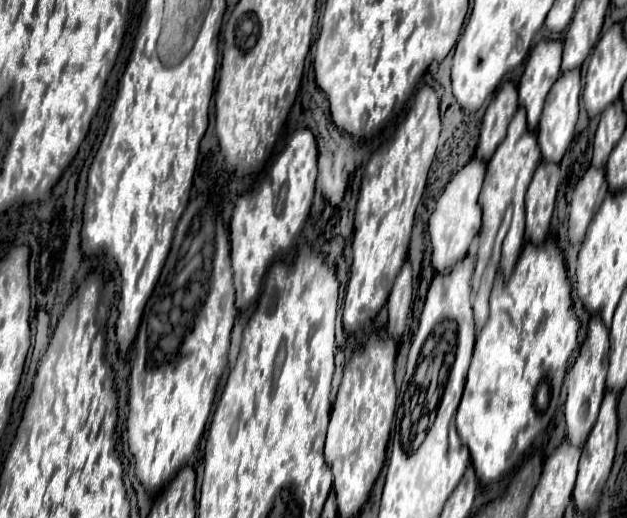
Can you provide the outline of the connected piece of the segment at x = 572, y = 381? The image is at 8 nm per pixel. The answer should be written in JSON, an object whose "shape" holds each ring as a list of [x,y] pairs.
{"shape":[[[595,314],[589,320],[587,338],[579,350],[579,356],[571,370],[567,372],[567,402],[565,402],[565,420],[567,420],[567,436],[573,444],[583,444],[589,436],[589,430],[593,428],[597,420],[597,412],[603,400],[605,392],[605,374],[607,374],[607,350],[609,350],[609,332],[605,324],[601,322],[601,316]]]}

